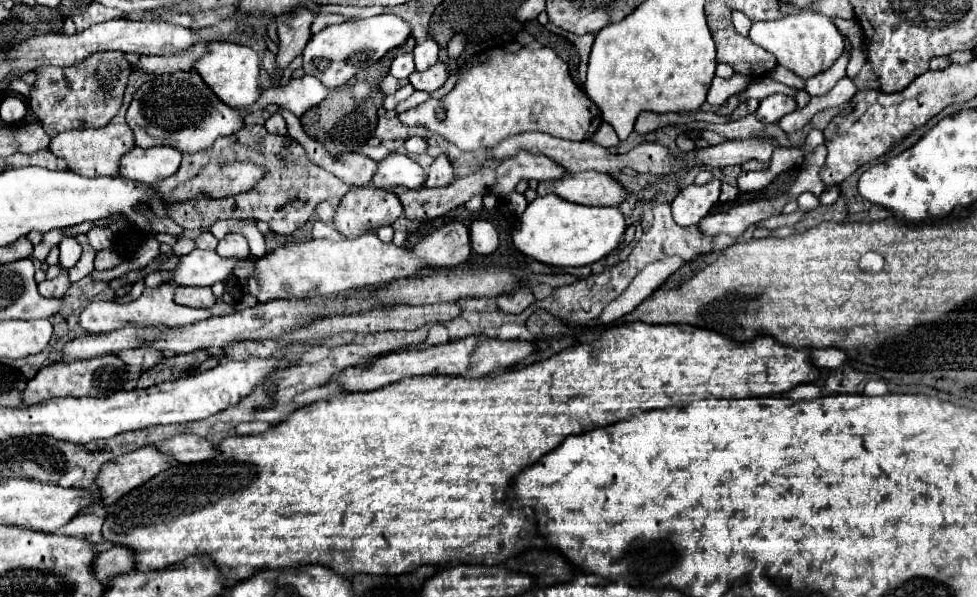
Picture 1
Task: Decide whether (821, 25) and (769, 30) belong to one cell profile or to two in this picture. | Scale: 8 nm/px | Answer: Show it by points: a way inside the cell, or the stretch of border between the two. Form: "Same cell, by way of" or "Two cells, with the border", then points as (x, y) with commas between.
Same cell, by way of (804, 20)

